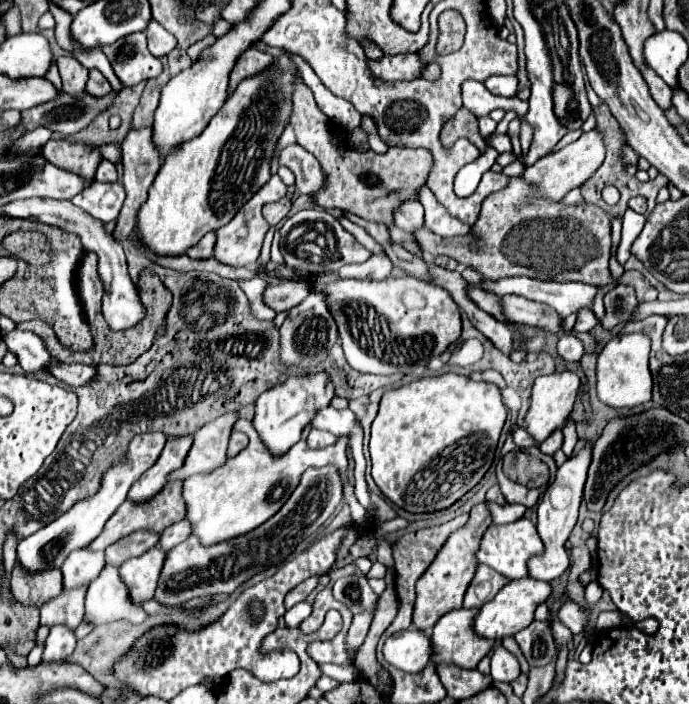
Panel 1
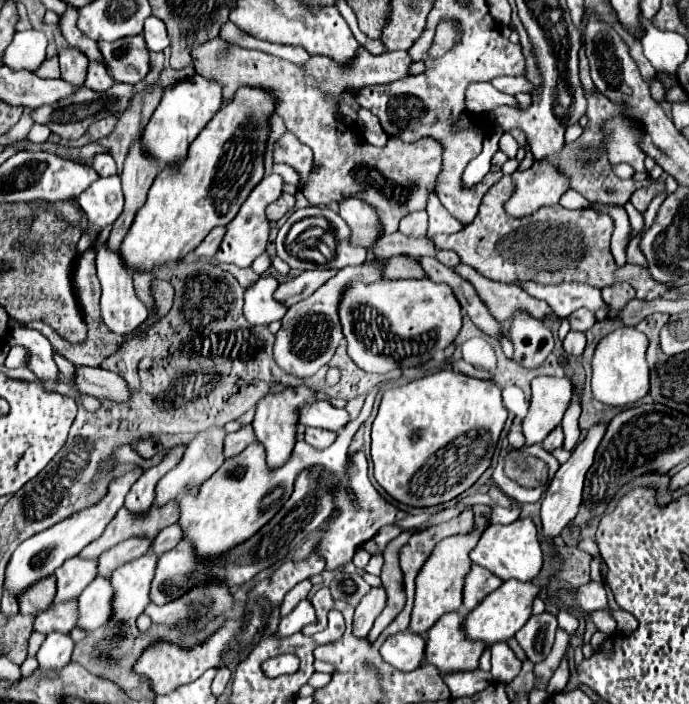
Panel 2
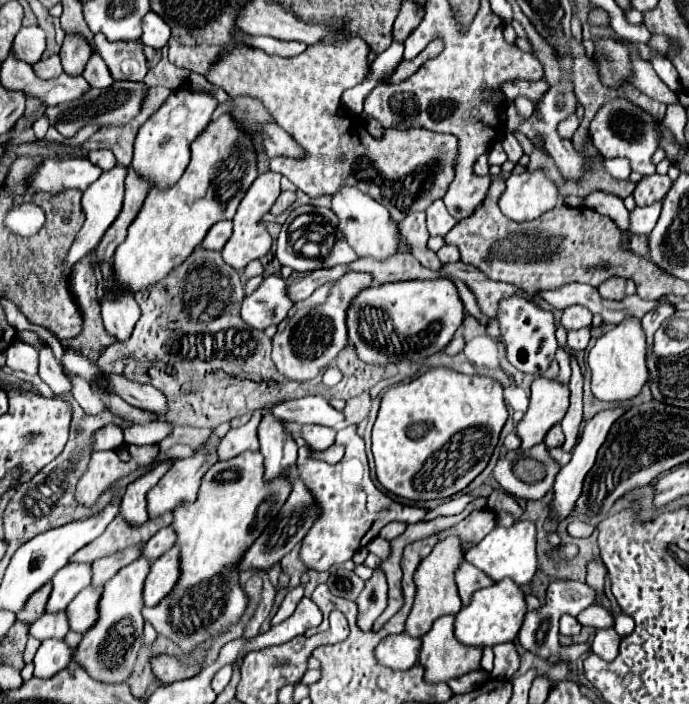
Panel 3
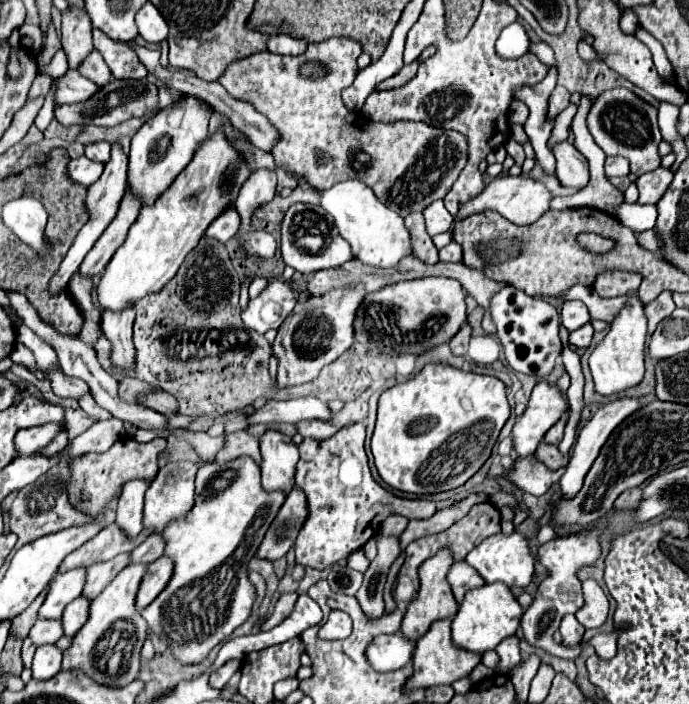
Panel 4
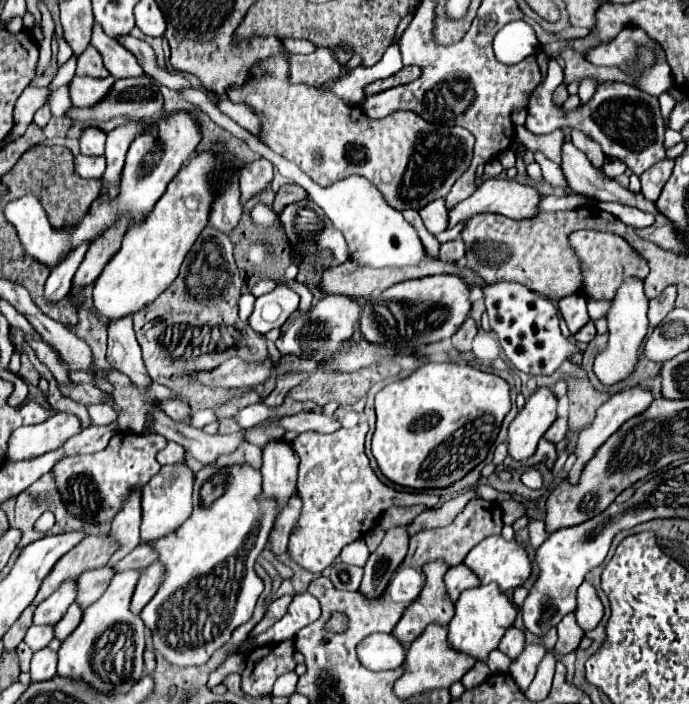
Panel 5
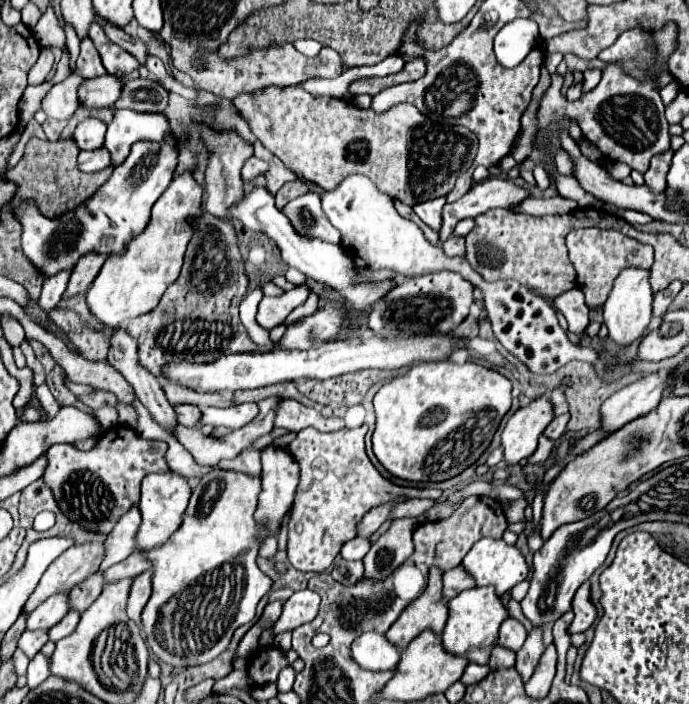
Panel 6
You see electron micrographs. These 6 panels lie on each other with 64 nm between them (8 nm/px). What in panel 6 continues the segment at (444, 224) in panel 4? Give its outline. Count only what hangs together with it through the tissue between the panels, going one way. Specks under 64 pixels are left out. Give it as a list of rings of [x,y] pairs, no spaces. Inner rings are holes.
[[[434,198],[434,200],[428,200],[428,202],[422,202],[422,204],[416,204],[414,206],[414,212],[418,214],[418,218],[430,226],[432,230],[440,230],[442,226],[442,206],[446,204],[446,198]]]

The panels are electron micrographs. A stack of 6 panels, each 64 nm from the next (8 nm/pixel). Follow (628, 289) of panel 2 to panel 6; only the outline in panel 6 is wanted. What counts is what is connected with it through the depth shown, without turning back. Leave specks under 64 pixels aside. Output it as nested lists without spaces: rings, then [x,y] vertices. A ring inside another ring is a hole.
[[[600,228],[574,230],[566,236],[566,246],[570,252],[570,260],[574,262],[574,268],[578,272],[578,288],[584,292],[588,308],[598,308],[606,302],[606,296],[614,286],[614,278],[618,278],[618,274],[624,268],[638,266],[642,270],[650,270],[654,260],[650,246],[640,244],[616,230],[600,230]]]

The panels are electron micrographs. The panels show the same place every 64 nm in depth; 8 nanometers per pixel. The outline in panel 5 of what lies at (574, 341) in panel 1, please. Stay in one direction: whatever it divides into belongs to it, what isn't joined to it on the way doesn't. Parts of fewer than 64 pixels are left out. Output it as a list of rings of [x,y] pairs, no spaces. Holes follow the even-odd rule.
[[[588,322],[584,328],[580,328],[580,330],[574,334],[574,340],[576,340],[576,342],[582,342],[582,344],[588,344],[594,336],[596,336],[596,328],[594,328],[592,322]]]

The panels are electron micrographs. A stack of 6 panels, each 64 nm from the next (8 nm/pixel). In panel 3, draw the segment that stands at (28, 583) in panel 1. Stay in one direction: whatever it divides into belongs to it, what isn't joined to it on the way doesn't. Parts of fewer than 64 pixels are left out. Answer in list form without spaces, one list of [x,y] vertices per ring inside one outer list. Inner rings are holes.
[[[50,582],[46,586],[40,586],[40,590],[32,594],[30,602],[26,602],[26,606],[16,614],[16,618],[26,622],[26,624],[32,624],[34,620],[38,620],[46,610],[46,602],[50,598],[50,590],[52,590]]]

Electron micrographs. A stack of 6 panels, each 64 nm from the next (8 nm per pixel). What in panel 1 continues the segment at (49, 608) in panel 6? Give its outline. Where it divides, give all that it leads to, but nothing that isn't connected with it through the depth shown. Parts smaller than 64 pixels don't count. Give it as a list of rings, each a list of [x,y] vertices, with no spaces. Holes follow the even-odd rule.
[[[88,546],[82,550],[74,550],[74,554],[70,554],[60,568],[64,574],[64,588],[78,588],[90,584],[102,568],[104,552],[94,552]]]

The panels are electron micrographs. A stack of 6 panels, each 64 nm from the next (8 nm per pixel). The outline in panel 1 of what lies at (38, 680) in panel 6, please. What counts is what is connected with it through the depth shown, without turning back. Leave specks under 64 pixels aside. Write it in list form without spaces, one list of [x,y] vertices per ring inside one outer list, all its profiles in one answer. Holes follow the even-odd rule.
[[[52,626],[50,636],[46,640],[46,650],[42,654],[44,662],[54,662],[54,660],[66,660],[74,652],[76,646],[76,636],[74,630],[68,626]]]

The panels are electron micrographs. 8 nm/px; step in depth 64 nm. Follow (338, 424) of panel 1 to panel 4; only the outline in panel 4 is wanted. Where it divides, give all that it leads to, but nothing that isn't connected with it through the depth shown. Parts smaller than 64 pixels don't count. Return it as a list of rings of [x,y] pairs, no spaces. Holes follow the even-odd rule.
[[[296,398],[288,402],[266,402],[266,406],[248,416],[248,424],[272,424],[272,422],[302,422],[302,420],[332,420],[332,412],[326,402],[318,398]]]

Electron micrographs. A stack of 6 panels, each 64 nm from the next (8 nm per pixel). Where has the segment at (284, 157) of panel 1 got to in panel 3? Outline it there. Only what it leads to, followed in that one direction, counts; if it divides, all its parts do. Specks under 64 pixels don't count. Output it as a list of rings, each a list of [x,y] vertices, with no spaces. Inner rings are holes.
[[[268,124],[266,130],[260,130],[258,132],[264,140],[264,148],[266,148],[266,154],[270,158],[274,156],[288,156],[288,158],[302,158],[304,152],[302,148],[290,138],[290,134],[286,134],[280,126],[276,124]]]

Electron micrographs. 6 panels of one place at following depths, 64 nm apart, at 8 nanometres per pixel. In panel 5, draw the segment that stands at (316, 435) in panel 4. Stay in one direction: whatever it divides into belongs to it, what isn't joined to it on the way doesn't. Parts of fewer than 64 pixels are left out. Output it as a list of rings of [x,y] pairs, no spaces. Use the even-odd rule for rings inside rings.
[[[310,412],[310,414],[296,414],[296,416],[288,416],[288,418],[282,418],[280,424],[286,428],[286,430],[294,430],[298,434],[302,432],[318,432],[318,434],[332,434],[334,430],[340,428],[340,422],[322,414],[322,412]]]

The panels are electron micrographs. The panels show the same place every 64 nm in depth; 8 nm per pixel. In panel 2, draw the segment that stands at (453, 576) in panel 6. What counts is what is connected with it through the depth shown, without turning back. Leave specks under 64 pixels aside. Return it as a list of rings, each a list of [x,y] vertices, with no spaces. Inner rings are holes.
[[[472,564],[470,574],[466,576],[466,584],[464,584],[464,608],[466,610],[474,610],[474,606],[478,606],[480,598],[492,590],[496,590],[502,584],[502,580],[494,574],[490,574],[490,570]]]

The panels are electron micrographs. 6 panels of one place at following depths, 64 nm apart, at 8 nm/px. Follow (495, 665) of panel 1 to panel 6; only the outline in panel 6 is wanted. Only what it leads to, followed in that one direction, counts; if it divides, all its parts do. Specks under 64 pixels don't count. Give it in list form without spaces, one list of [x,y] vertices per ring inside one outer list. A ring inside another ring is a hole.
[[[508,618],[508,620],[504,620],[504,624],[500,628],[500,640],[498,640],[498,644],[508,648],[508,650],[512,650],[512,652],[518,652],[524,646],[526,634],[528,632],[524,630],[524,626],[518,620]]]

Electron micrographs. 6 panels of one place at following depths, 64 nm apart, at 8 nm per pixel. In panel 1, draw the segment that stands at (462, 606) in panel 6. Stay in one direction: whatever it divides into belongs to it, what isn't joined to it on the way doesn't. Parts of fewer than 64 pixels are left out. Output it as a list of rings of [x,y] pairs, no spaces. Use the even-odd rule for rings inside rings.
[[[522,578],[522,580],[512,580],[508,582],[490,602],[486,602],[476,620],[474,620],[474,630],[476,634],[484,636],[484,638],[492,638],[492,640],[502,640],[504,636],[514,636],[516,632],[524,630],[526,626],[530,626],[530,622],[534,620],[534,610],[538,604],[546,602],[552,594],[552,588],[548,582],[542,580],[532,580],[532,578]]]

